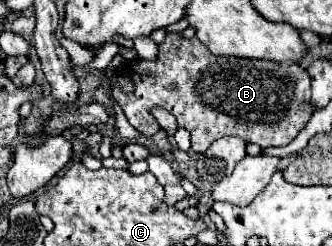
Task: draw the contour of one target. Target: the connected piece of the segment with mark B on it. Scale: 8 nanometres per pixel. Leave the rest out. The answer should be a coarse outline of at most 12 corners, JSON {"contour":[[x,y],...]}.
{"contour":[[168,33],[112,85],[152,137],[154,107],[204,153],[288,145],[312,117],[300,65],[216,57]]}

